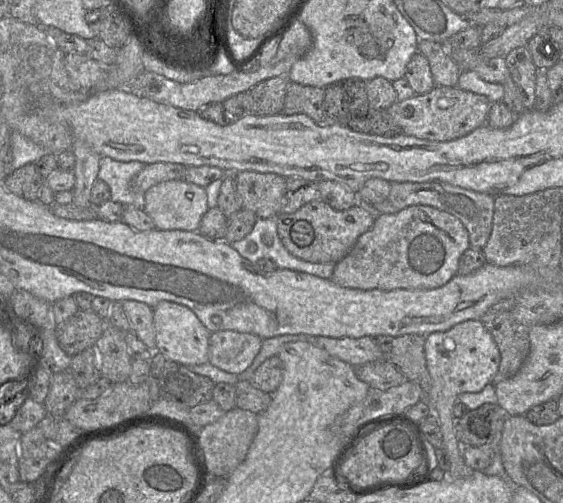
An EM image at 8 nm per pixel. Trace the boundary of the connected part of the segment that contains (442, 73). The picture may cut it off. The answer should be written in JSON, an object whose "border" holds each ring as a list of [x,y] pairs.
{"border":[[[420,40],[418,42],[418,52],[427,58],[435,86],[457,86],[461,69],[445,54],[441,44]]]}

